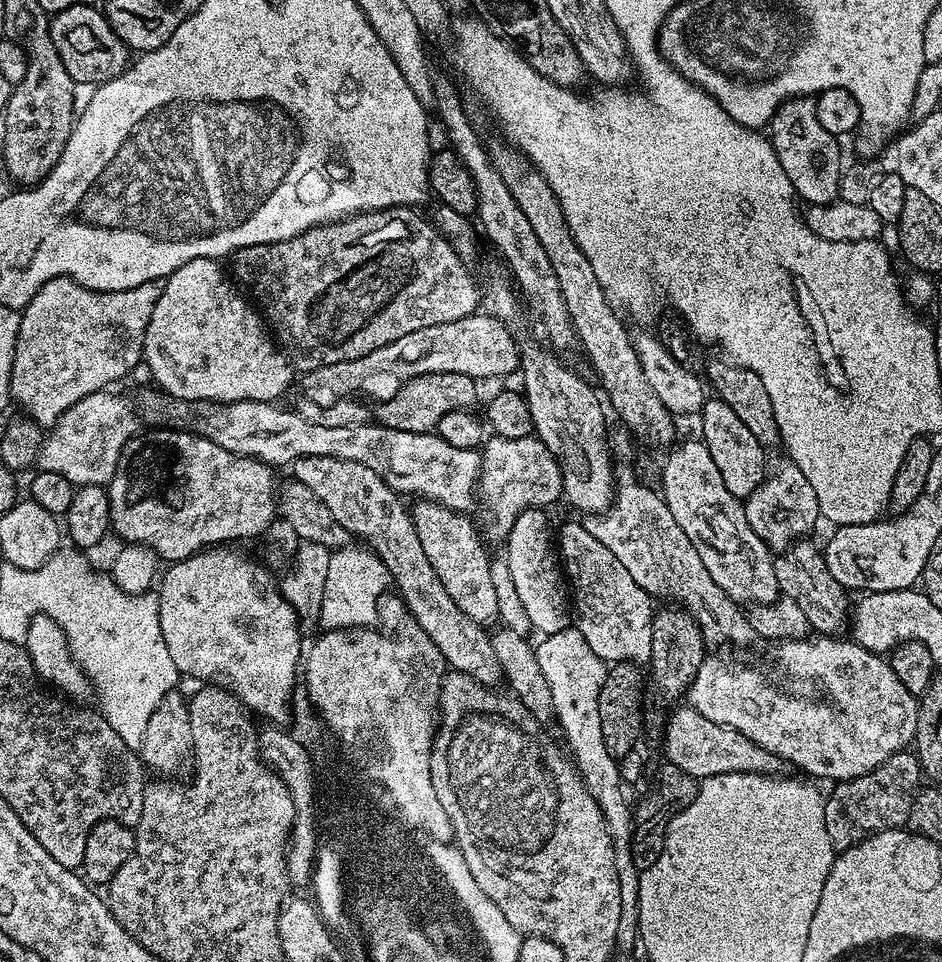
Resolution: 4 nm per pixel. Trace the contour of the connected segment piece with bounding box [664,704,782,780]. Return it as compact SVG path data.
M679 705L670 716L664 732L664 752L667 763L678 766L684 773L697 780L716 774L762 773L771 775L782 766L780 759L764 747L750 741L732 727L718 726L710 722L691 706Z

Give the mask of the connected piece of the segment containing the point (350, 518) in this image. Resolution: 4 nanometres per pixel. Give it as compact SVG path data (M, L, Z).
M298 458L290 465L291 475L304 486L309 487L314 495L330 509L330 514L338 518L338 522L343 526L349 537L363 542L376 557L386 566L388 575L394 588L404 595L404 604L408 607L411 619L423 629L434 646L442 650L444 663L453 672L465 672L470 678L474 678L479 684L496 686L501 683L500 667L498 658L494 658L494 646L492 637L486 631L485 625L475 624L462 610L458 610L458 605L446 594L446 589L442 587L442 582L438 579L438 574L434 574L434 566L430 566L430 561L422 551L422 542L418 542L418 534L414 530L409 509L404 508L403 499L398 498L398 493L382 479L370 466L362 466L362 462L350 462L342 458Z

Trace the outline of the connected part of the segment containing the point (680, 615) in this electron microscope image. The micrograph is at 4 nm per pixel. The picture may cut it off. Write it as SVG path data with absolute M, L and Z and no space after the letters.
M679 606L657 607L652 614L652 637L650 638L650 658L652 684L660 691L664 700L676 700L685 695L688 686L694 682L706 655L706 641L698 622Z

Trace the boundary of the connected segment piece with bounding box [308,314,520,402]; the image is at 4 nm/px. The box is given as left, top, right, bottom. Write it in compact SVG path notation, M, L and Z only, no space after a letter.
M473 314L464 318L454 319L453 322L439 323L414 330L411 334L404 334L395 342L380 346L362 358L350 359L346 362L331 363L309 373L308 380L318 388L328 388L330 396L343 399L359 395L363 391L373 401L388 401L408 381L426 373L458 373L466 374L472 380L483 382L491 376L508 376L517 371L520 366L520 344L512 337L513 329L501 320L495 320L487 314Z

